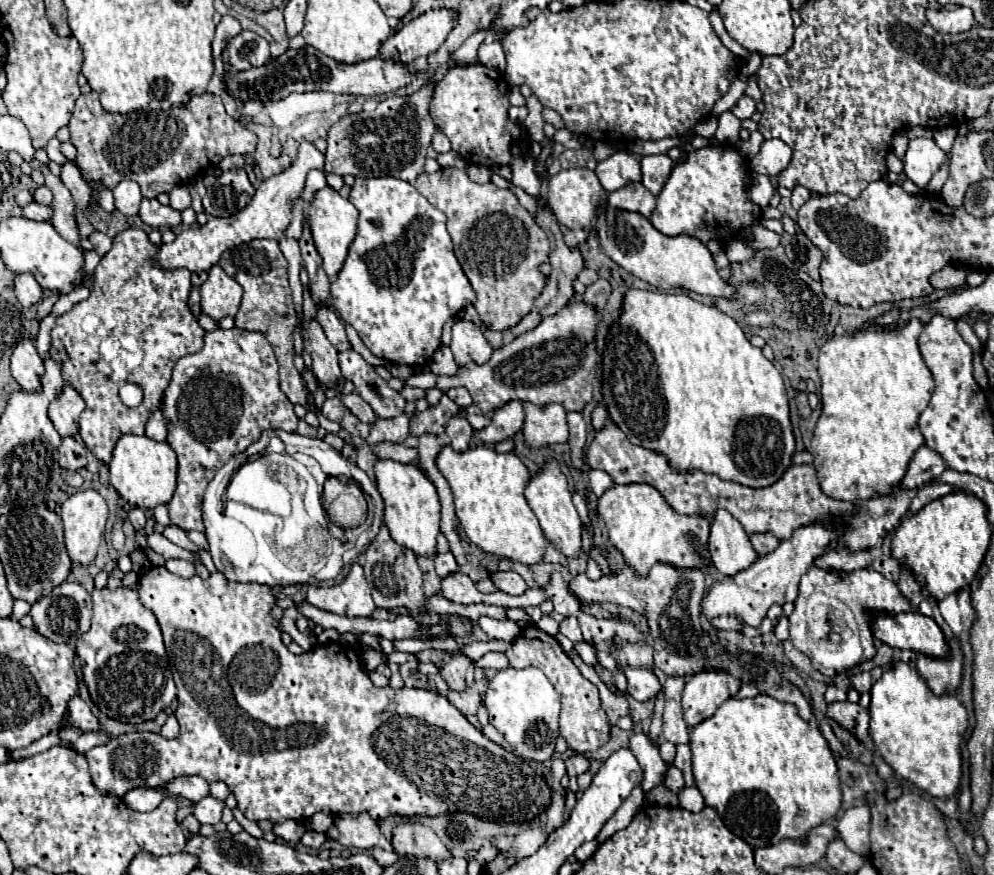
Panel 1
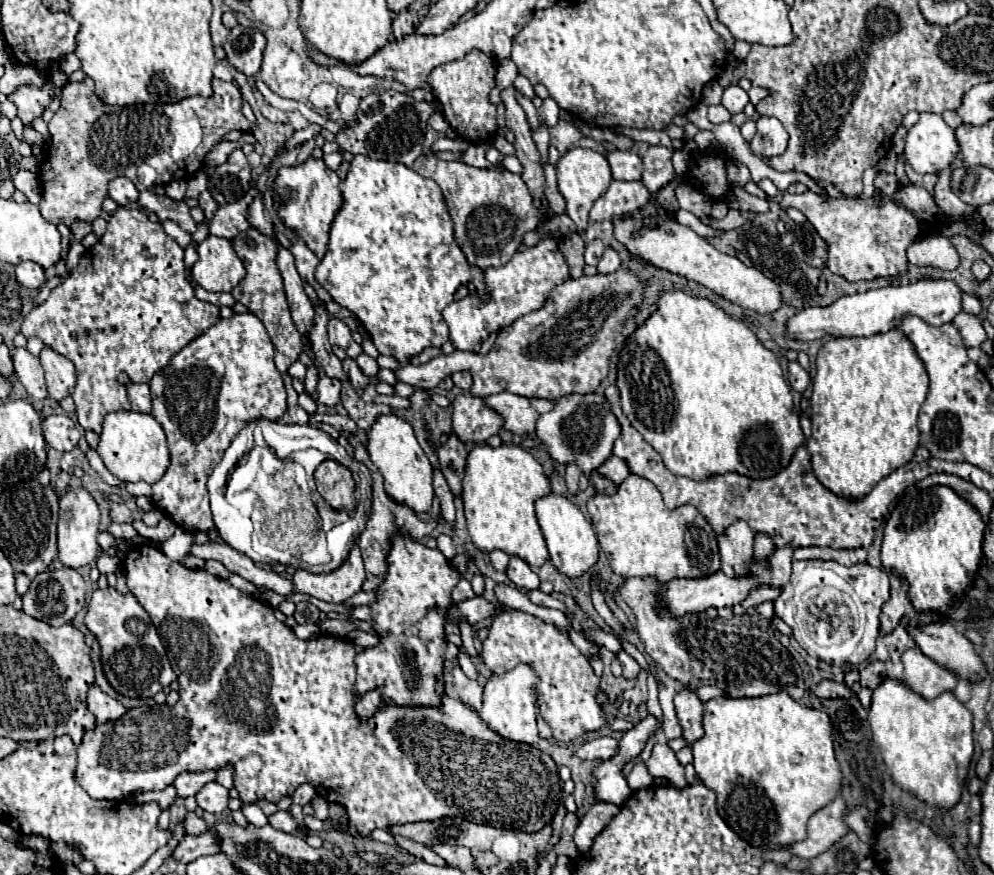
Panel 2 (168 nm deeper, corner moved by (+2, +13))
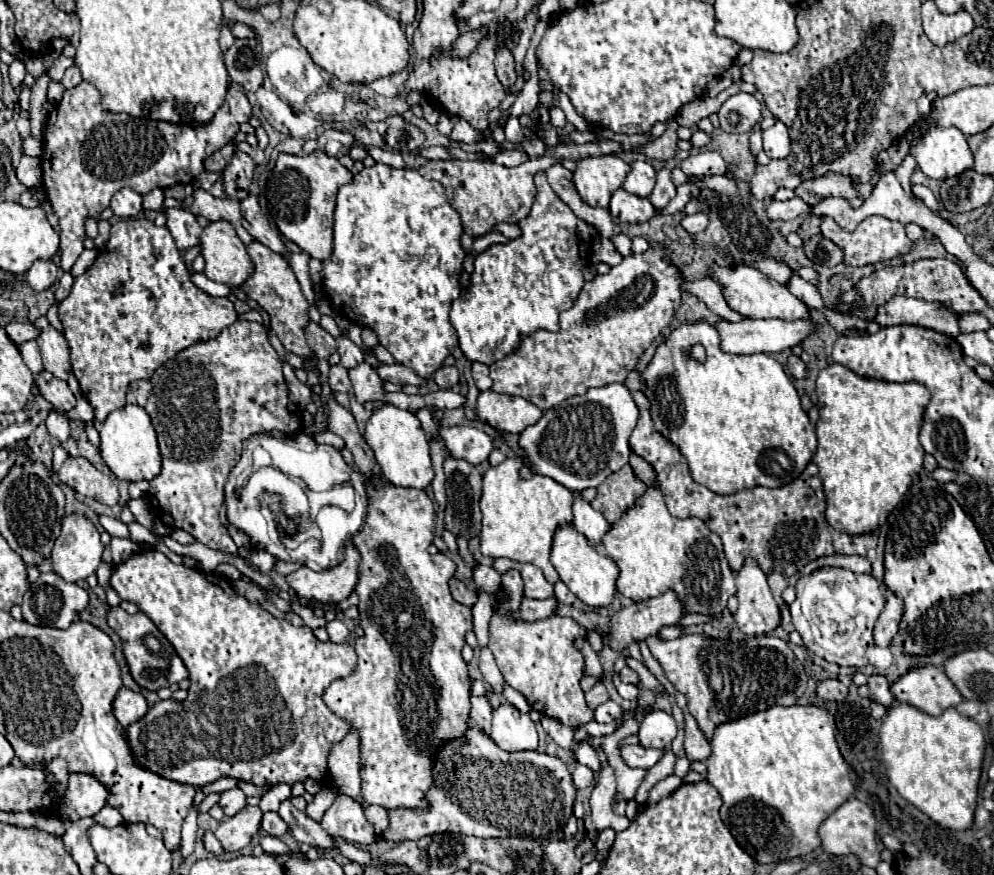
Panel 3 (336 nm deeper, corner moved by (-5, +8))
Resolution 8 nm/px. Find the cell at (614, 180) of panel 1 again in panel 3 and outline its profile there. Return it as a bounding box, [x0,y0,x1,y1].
[623,161,655,197]

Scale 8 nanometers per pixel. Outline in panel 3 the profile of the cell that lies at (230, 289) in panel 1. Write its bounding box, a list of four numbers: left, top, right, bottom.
[201,221,253,287]

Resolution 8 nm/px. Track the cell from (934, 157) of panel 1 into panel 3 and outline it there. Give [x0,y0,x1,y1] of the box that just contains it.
[913,127,973,179]

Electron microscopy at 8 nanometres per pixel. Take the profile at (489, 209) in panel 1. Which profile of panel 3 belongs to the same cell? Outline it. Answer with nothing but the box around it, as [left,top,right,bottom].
[419,139,621,237]

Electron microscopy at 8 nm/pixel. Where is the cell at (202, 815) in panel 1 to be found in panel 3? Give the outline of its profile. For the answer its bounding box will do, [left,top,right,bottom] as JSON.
[219,787,247,817]

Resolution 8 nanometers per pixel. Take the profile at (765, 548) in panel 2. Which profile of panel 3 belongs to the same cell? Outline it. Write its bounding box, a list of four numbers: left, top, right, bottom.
[769,573,787,607]

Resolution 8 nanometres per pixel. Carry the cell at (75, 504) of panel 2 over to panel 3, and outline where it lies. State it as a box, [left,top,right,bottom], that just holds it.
[51,515,105,583]

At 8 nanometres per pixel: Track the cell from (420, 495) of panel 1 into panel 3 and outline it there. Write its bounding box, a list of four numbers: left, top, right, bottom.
[365,403,433,487]

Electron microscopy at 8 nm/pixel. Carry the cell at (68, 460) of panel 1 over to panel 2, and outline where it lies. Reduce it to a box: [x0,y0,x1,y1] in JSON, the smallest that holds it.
[44,416,80,452]

